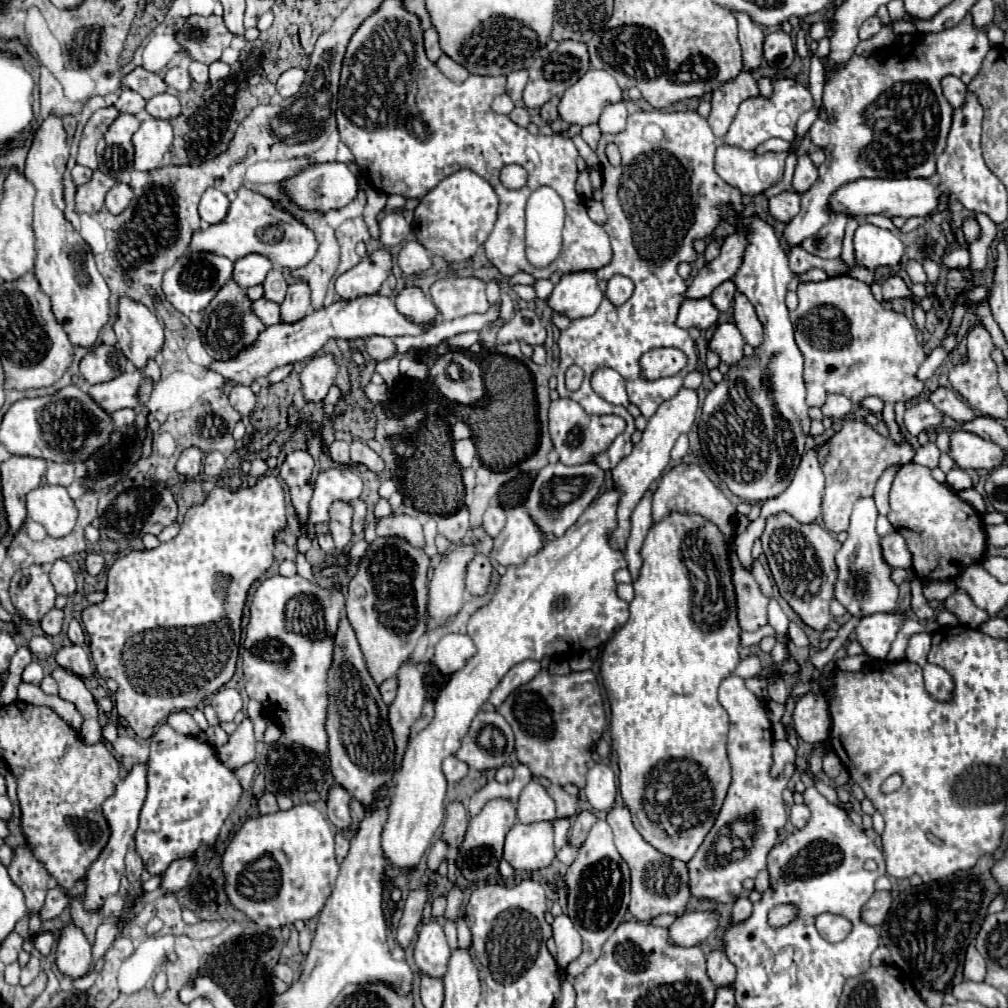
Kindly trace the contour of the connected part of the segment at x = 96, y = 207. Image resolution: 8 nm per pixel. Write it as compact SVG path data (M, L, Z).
M95 170L93 172L93 178L91 182L83 184L77 188L77 210L79 212L87 212L87 214L95 214L103 208L103 202L105 202L105 194L107 190L115 184L115 178L103 174L101 170Z

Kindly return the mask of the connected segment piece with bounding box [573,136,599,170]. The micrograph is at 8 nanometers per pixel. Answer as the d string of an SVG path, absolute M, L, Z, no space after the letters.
M575 136L573 138L573 144L577 146L577 150L579 150L579 156L587 162L587 164L591 164L591 168L595 168L595 170L599 170L599 160L597 160L597 156L595 156L595 152L583 142L583 138L581 136Z

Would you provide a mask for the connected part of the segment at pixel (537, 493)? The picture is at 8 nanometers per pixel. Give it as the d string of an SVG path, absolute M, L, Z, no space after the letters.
M561 462L547 464L537 474L537 478L533 480L531 490L525 498L525 508L527 508L527 514L531 516L531 520L543 532L545 544L563 536L577 522L577 518L583 514L583 510L597 498L599 488L603 484L603 476L605 476L605 472L597 464L565 466Z

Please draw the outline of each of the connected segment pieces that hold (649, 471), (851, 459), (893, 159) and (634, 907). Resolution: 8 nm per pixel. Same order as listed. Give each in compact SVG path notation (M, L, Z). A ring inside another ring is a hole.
M681 386L679 392L663 402L657 412L649 418L647 422L647 428L643 430L643 438L639 444L633 446L633 452L629 456L625 456L615 468L613 468L613 480L615 480L615 486L623 492L621 496L621 502L619 502L619 510L617 510L617 516L619 516L619 528L615 530L615 544L619 544L619 548L625 550L625 542L629 538L629 516L633 512L633 508L637 506L637 502L643 498L643 494L649 490L649 486L663 474L663 470L669 466L669 452L675 444L675 440L679 438L679 434L685 434L691 430L693 426L693 420L695 420L695 412L697 412L697 406L699 406L699 398L697 398L697 392L691 390L691 388L685 388Z
M845 420L841 430L837 430L823 446L815 448L817 460L825 474L825 494L823 494L823 522L827 530L839 534L849 528L849 518L853 504L859 498L871 498L879 476L889 466L901 466L913 460L915 450L911 448L907 434L903 432L901 444L877 434L863 420Z
M967 14L957 26L947 28L935 34L923 34L919 40L909 44L895 44L893 48L885 50L883 54L875 56L851 56L845 64L833 66L827 56L821 58L825 66L825 90L823 90L823 106L827 114L835 112L835 122L829 124L827 120L815 120L809 128L809 138L815 146L823 148L825 162L819 166L819 180L803 194L801 198L801 212L787 222L783 238L789 248L799 246L805 238L813 236L831 220L831 196L837 188L861 180L861 178L903 178L903 176L927 176L935 174L935 160L945 148L945 140L951 128L951 114L953 108L947 104L945 96L941 94L941 80L949 74L961 78L969 84L979 66L991 48L985 28L977 28L973 24L971 14Z
M622 807L613 808L606 817L612 827L614 842L621 854L621 858L631 868L631 904L629 912L637 920L651 920L653 916L661 914L673 914L681 916L685 912L685 904L689 900L689 888L687 888L687 866L685 862L673 860L669 856L663 856L655 848L651 848L635 830L631 822L629 810Z

